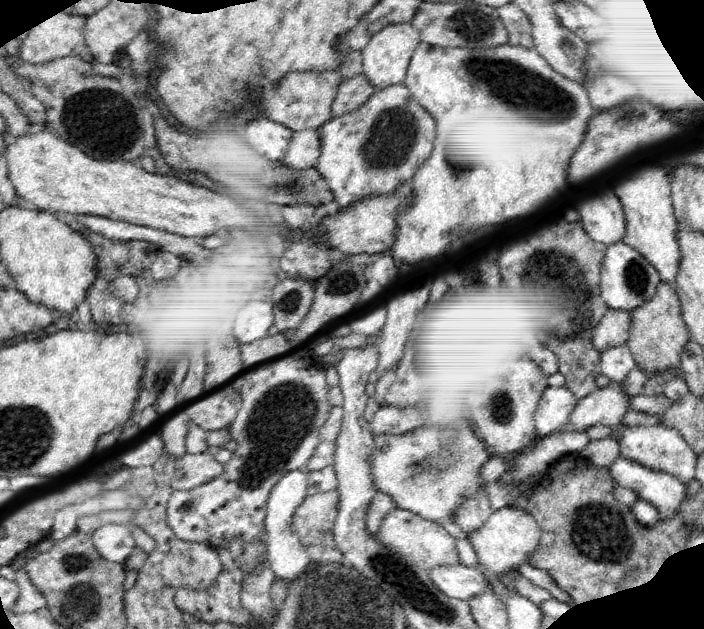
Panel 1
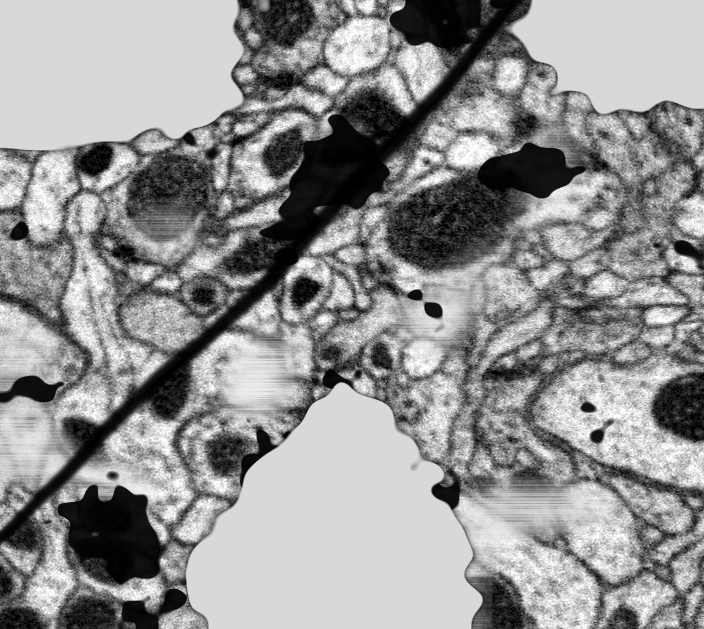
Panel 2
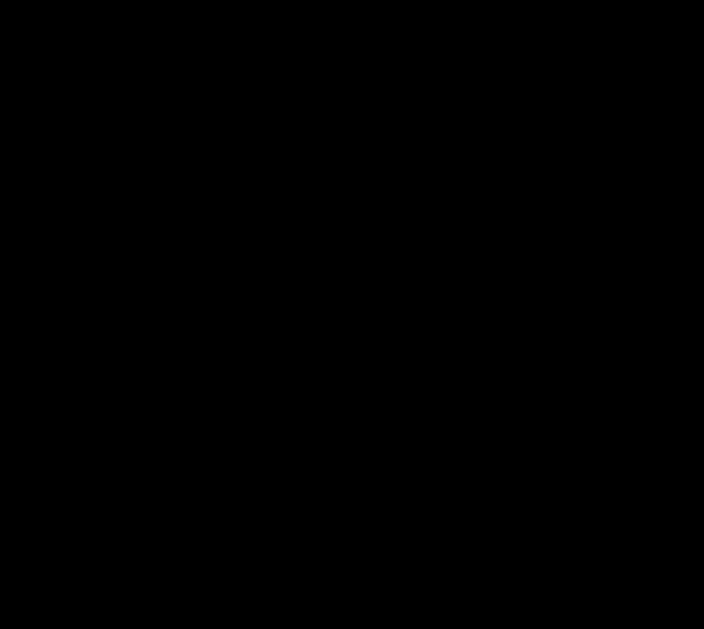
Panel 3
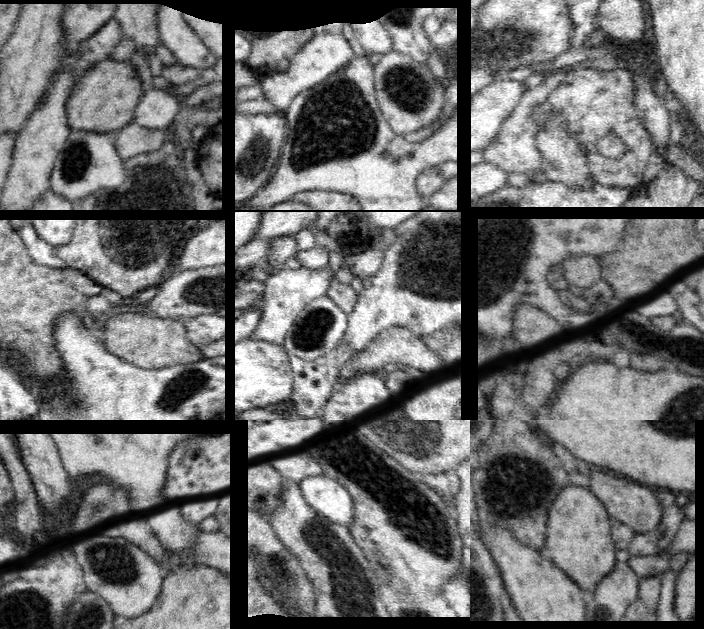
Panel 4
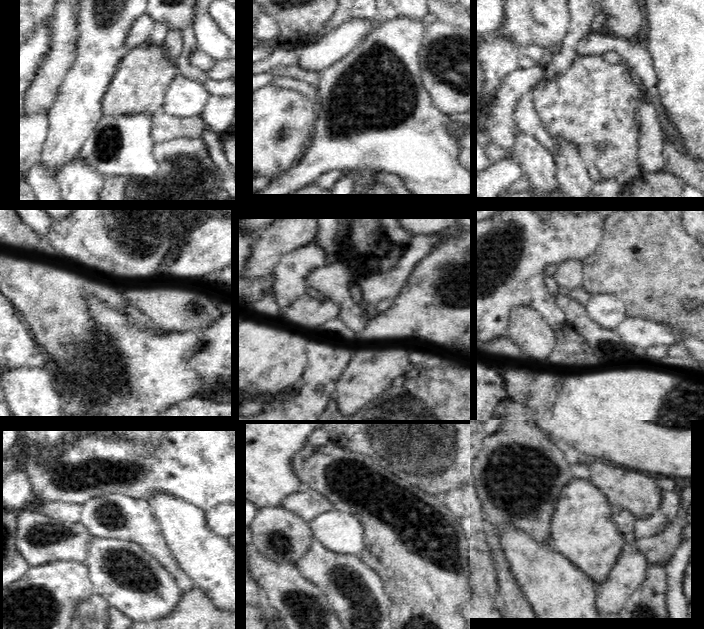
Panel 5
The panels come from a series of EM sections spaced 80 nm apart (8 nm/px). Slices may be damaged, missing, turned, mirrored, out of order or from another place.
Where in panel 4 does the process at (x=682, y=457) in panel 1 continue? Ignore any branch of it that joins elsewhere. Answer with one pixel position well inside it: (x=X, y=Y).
(x=189, y=48)

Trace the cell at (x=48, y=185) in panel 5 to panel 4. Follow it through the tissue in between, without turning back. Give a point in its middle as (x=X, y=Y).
(x=42, y=254)

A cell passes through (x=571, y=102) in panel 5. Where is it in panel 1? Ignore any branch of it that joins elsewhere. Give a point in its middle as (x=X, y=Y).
(x=221, y=601)

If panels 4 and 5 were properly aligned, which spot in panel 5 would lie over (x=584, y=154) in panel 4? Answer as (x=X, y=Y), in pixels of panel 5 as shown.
(x=582, y=150)

